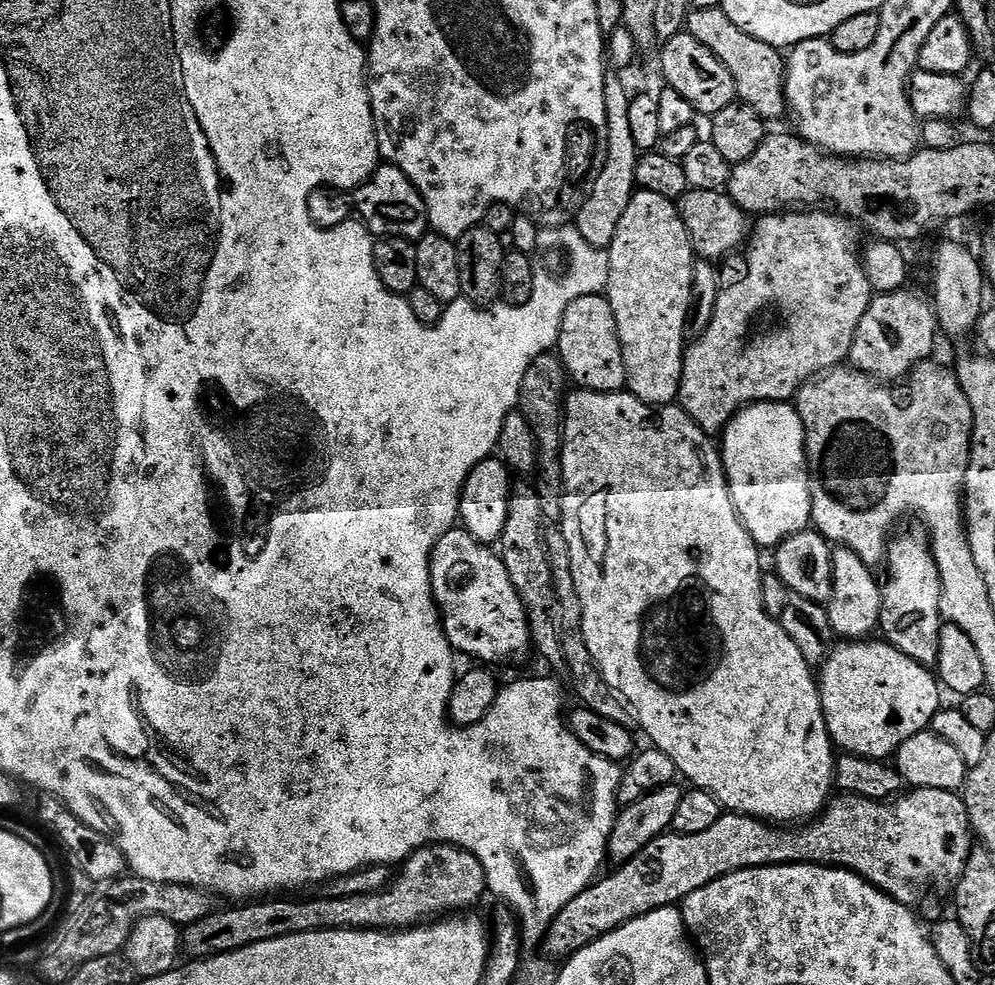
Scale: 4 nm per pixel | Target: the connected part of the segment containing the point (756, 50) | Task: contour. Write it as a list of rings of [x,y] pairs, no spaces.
[[[692,8],[688,13],[686,31],[706,50],[714,50],[714,58],[730,70],[734,77],[734,86],[739,103],[754,106],[765,122],[772,122],[780,115],[785,115],[786,101],[784,99],[784,66],[785,57],[781,49],[771,48],[766,42],[758,42],[746,30],[734,26],[724,9],[719,8]]]

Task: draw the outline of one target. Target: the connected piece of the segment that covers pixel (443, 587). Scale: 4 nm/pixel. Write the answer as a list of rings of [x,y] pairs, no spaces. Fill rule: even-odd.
[[[463,526],[451,528],[434,546],[429,560],[432,575],[432,596],[440,607],[444,633],[457,653],[473,656],[473,661],[497,666],[503,660],[520,660],[534,648],[532,631],[528,625],[528,606],[516,589],[512,576],[506,570],[499,551],[495,547],[475,540]]]

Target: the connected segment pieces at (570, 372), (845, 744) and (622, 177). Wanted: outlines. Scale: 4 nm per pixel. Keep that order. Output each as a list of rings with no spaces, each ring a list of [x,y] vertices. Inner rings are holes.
[[[607,295],[574,298],[574,302],[566,306],[556,348],[567,379],[571,383],[573,380],[577,389],[586,392],[625,391],[628,382],[626,362],[622,358],[618,326],[614,322],[614,310],[610,310]]]
[[[883,638],[837,643],[819,669],[818,683],[833,745],[867,760],[895,757],[902,742],[925,731],[942,707],[942,685],[933,669],[914,662]]]
[[[612,70],[605,71],[604,89],[606,90],[606,122],[608,123],[608,153],[602,166],[602,174],[594,182],[582,210],[574,217],[574,226],[586,242],[595,248],[607,250],[614,242],[614,233],[618,231],[618,222],[630,206],[630,198],[638,190],[634,170],[638,166],[640,149],[634,146],[634,133],[630,131],[630,102],[632,96],[624,89],[624,84]]]

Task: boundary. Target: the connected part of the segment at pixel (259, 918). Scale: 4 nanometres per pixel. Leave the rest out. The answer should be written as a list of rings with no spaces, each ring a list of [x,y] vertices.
[[[431,844],[419,848],[414,855],[399,865],[393,875],[392,883],[378,894],[357,894],[354,898],[322,898],[313,895],[313,900],[296,900],[300,898],[264,898],[259,902],[244,902],[239,906],[228,906],[225,912],[213,910],[209,916],[187,925],[182,932],[182,944],[187,955],[192,958],[221,956],[254,942],[270,942],[274,938],[286,938],[290,934],[307,932],[367,932],[369,930],[407,930],[431,924],[449,914],[460,914],[472,910],[476,903],[488,892],[488,875],[482,862],[460,848],[457,844]]]

